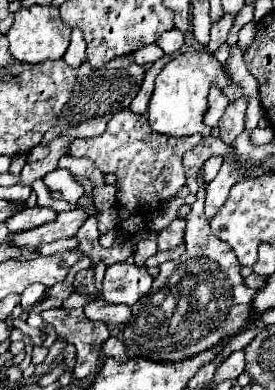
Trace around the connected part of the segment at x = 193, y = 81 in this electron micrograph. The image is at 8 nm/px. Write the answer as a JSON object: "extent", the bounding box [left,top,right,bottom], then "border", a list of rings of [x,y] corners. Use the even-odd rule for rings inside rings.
{"extent":[148,50,228,138],"border":[[[200,50],[178,54],[162,68],[162,72],[156,78],[156,88],[148,104],[148,122],[152,130],[174,138],[192,136],[196,132],[208,136],[210,128],[204,126],[202,116],[208,108],[208,92],[212,86],[224,90],[228,86],[228,74],[210,52]]]}

